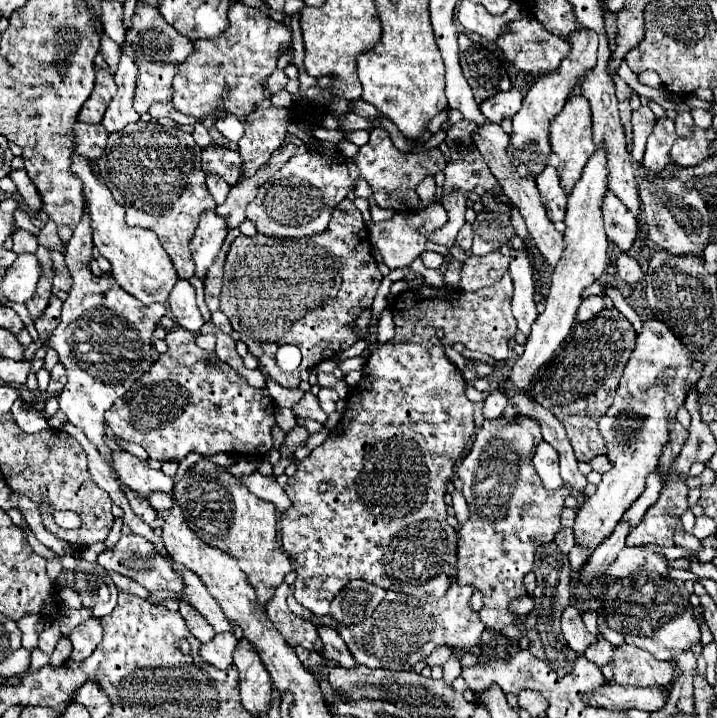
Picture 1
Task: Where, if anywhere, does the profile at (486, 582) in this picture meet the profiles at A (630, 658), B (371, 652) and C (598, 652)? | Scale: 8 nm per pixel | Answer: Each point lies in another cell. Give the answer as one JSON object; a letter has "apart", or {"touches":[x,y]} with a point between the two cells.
{"A":"apart","B":{"touches":[466,584]},"C":"apart"}

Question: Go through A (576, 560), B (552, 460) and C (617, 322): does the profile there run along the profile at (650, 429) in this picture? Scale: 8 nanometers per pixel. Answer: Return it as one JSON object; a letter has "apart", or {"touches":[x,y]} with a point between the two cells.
{"A":{"touches":[583,547]},"B":"apart","C":{"touches":[614,396]}}

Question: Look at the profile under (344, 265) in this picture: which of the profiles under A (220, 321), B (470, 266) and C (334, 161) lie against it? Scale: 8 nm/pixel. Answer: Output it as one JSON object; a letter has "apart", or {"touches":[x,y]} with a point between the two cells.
{"A":{"touches":[227,318]},"B":"apart","C":{"touches":[303,235]}}

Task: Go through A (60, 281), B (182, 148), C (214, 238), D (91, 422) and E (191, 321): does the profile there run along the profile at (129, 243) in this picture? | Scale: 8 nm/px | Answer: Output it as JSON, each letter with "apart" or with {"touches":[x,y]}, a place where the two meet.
{"A":"apart","B":{"touches":[136,225]},"C":"apart","D":{"touches":[133,295]},"E":{"touches":[170,291]}}

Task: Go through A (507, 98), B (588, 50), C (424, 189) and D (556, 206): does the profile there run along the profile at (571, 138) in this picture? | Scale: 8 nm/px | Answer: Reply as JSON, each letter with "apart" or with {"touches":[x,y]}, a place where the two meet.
{"A":"apart","B":{"touches":[550,124]},"C":"apart","D":{"touches":[560,183]}}

